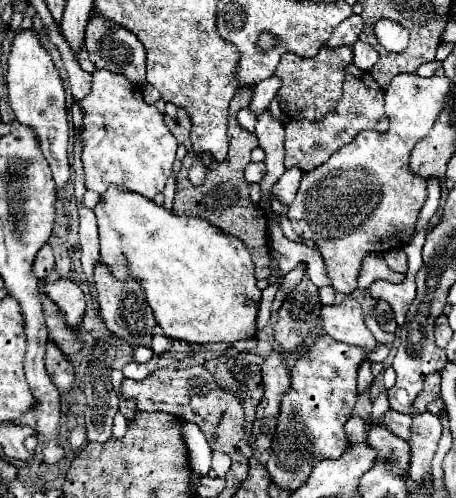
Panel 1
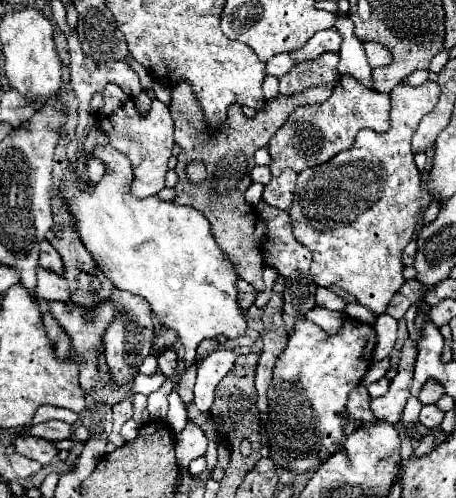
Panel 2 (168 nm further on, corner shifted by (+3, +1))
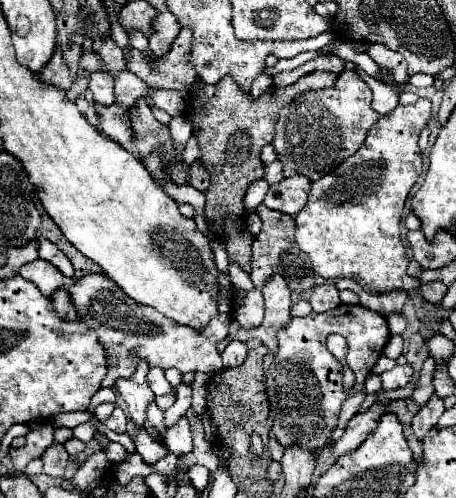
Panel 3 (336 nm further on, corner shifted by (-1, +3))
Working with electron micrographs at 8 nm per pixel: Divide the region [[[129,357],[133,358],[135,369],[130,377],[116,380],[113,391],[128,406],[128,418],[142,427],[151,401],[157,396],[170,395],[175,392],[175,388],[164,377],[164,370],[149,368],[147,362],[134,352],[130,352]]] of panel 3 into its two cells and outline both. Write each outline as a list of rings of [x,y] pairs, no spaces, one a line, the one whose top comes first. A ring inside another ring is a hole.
[[[130,352],[129,357],[135,362],[135,369],[130,377],[119,378],[116,380],[113,391],[118,398],[125,401],[128,406],[128,418],[132,419],[136,425],[143,426],[146,420],[146,410],[151,401],[157,395],[147,383],[149,365],[145,360],[141,360],[134,352]]]
[[[149,368],[147,383],[150,389],[154,392],[154,395],[164,396],[175,392],[175,388],[167,381],[164,374],[164,370],[161,368]]]

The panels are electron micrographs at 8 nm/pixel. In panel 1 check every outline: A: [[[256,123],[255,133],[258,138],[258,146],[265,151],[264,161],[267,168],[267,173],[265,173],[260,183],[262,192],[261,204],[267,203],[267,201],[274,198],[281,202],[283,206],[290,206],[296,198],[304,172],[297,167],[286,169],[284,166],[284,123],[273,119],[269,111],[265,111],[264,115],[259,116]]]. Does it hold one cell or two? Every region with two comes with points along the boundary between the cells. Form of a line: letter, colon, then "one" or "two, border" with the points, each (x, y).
A: two, border (286, 169), (270, 188), (272, 198)

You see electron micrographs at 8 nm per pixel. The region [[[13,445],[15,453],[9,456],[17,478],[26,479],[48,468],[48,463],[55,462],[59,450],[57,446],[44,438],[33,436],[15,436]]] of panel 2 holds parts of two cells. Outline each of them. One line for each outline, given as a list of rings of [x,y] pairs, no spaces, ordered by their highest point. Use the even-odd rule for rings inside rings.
[[[32,434],[24,437],[15,436],[13,445],[16,449],[15,453],[34,459],[38,464],[43,465],[44,468],[48,468],[48,463],[52,463],[52,459],[54,462],[56,461],[59,452],[53,442],[46,441],[46,439]]]
[[[14,453],[9,456],[10,464],[13,467],[17,478],[26,479],[27,477],[33,477],[36,473],[44,471],[44,467],[38,464],[34,459],[29,457],[21,456],[21,454]]]

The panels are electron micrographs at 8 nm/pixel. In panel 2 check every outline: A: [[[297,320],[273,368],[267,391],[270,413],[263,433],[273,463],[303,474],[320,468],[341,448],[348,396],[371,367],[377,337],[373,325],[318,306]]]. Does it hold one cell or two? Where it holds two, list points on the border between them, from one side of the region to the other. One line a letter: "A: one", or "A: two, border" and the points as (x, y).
A: two, border (345, 315), (339, 328), (332, 333), (308, 318), (304, 318)

